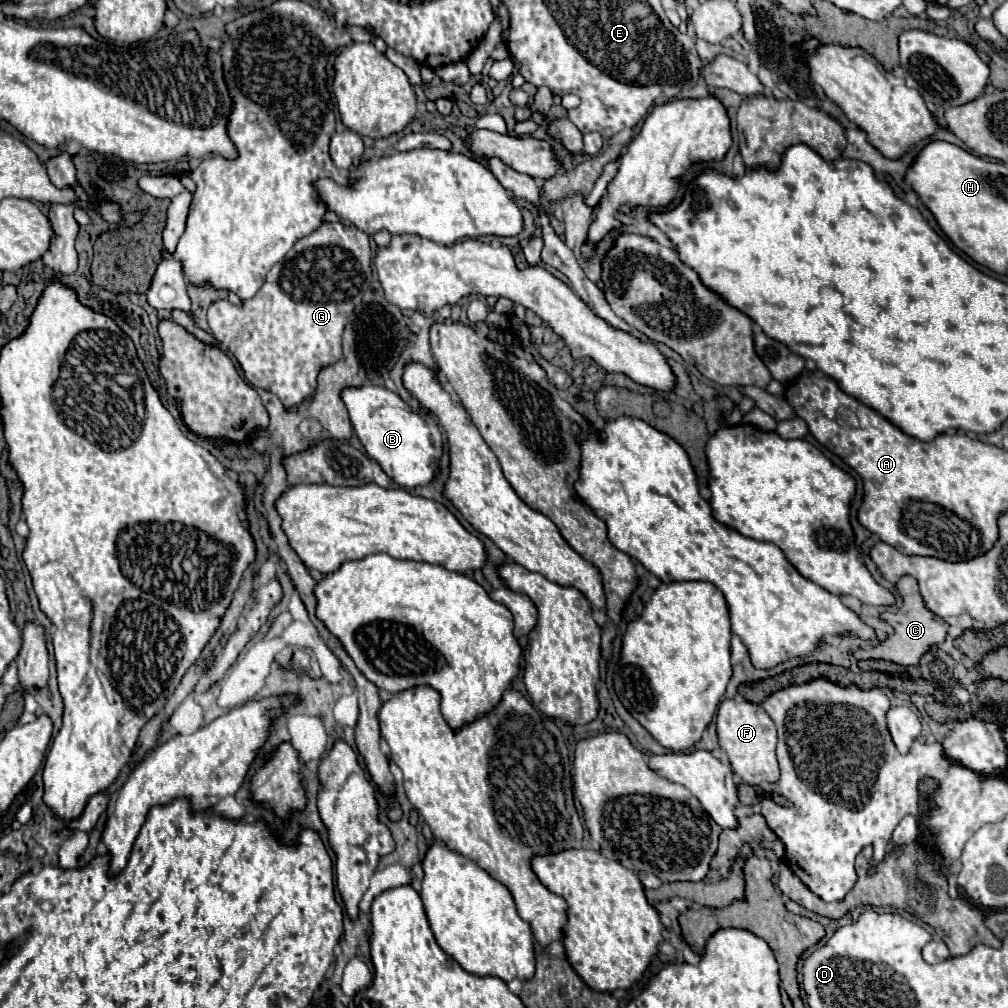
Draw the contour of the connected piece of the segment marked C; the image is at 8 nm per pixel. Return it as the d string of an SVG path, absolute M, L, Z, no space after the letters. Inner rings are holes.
M903 576L897 582L897 590L903 596L903 608L899 608L895 614L883 614L883 618L895 628L895 634L889 636L883 644L879 644L871 650L857 650L855 652L857 660L889 660L889 662L895 662L895 664L901 664L901 666L915 666L915 664L919 664L921 656L933 644L939 644L939 642L945 640L949 624L943 618L935 616L931 610L927 610L925 602L919 594L917 580L913 576Z

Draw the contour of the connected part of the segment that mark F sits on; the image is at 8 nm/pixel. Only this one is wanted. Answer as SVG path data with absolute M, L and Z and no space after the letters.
M723 700L717 712L719 746L727 752L731 768L745 784L767 788L779 780L779 762L775 758L777 730L767 712L747 700Z

